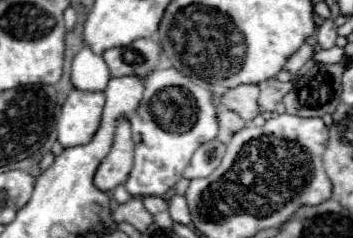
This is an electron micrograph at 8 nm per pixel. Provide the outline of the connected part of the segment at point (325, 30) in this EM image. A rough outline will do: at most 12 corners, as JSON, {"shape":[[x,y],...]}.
{"shape":[[331,19],[317,29],[321,49],[335,45],[337,27]]}

